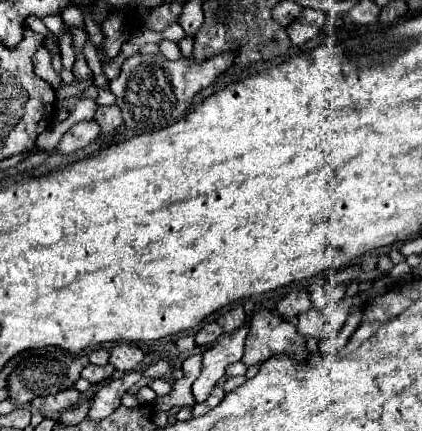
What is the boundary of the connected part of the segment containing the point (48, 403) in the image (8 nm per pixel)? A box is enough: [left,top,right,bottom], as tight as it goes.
[31,388,81,412]

